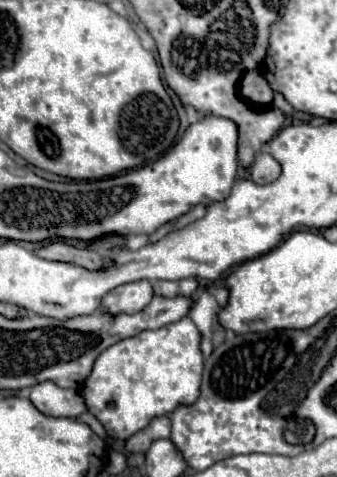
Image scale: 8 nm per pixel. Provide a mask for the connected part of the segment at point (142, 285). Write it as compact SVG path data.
M139 280L131 284L123 284L113 288L101 300L101 310L109 310L109 314L137 314L141 312L149 300L153 298L151 282Z

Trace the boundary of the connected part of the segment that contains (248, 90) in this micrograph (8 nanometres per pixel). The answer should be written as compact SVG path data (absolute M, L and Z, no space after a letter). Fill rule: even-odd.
M261 70L245 72L239 82L239 92L247 102L251 102L255 106L265 106L265 104L271 104L271 100L273 100L273 90L267 84L267 80L263 78Z

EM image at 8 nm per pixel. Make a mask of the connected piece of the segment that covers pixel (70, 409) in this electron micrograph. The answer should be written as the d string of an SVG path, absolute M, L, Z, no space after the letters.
M41 382L31 388L29 400L47 416L77 418L85 410L85 402L77 390L65 390L53 382Z

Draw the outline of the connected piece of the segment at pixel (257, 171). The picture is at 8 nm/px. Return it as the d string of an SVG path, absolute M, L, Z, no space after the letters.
M261 152L251 166L251 180L257 182L259 186L277 180L279 174L281 174L281 166L269 152Z

